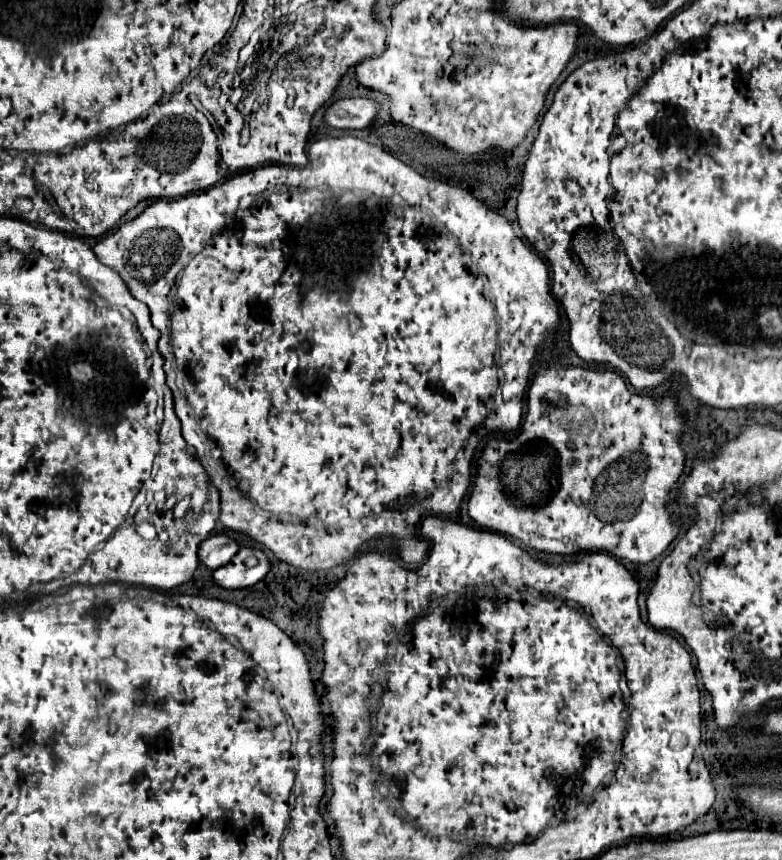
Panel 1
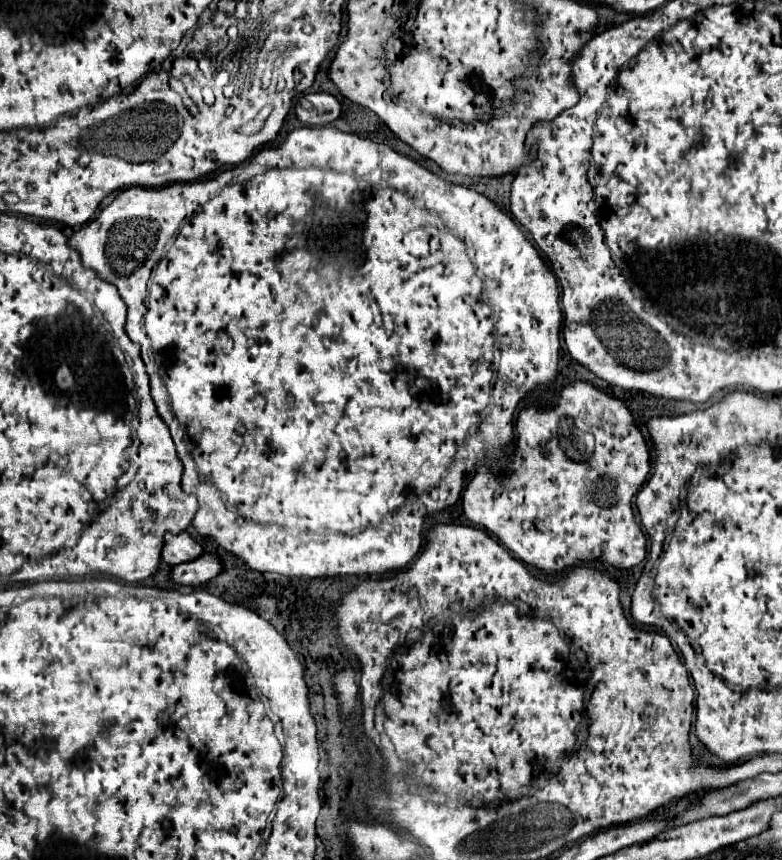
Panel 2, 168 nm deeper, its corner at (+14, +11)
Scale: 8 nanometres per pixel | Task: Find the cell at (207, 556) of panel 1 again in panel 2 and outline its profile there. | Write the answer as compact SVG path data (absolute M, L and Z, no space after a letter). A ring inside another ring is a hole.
M184 531L180 535L166 535L162 561L168 565L178 565L178 563L192 561L202 553L204 553L204 547Z

